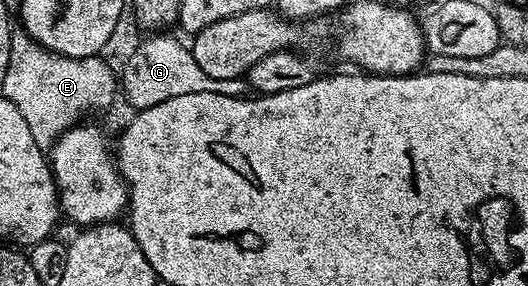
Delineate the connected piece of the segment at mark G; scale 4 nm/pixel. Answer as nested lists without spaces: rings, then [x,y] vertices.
[[[154,33],[146,37],[129,57],[122,73],[120,71],[120,89],[133,110],[147,109],[179,95],[214,93],[218,79],[212,79],[201,70],[187,44],[182,45],[168,33]]]

